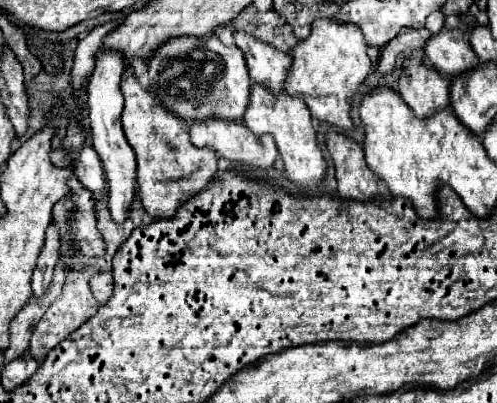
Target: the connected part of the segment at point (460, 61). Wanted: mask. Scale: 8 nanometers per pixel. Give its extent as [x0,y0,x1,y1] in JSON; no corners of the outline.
[425,30,481,78]

